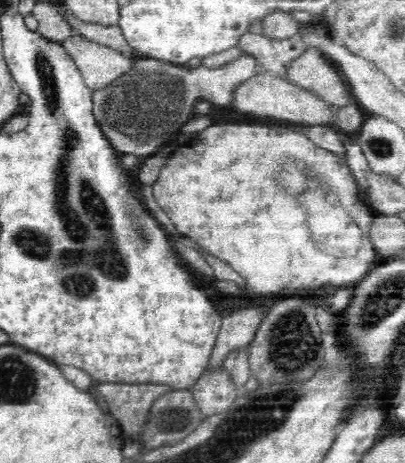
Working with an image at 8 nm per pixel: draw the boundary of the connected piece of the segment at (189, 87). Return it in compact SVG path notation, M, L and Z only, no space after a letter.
M242 54L240 57L226 62L220 67L210 68L198 65L197 68L190 68L186 65L176 65L172 62L160 59L144 58L137 60L125 74L102 89L93 93L93 113L96 115L98 125L106 133L110 145L118 153L132 153L142 161L150 155L160 151L162 145L171 143L170 139L178 135L178 131L194 117L194 105L199 101L207 101L210 104L220 106L232 106L234 89L246 79L256 75L257 60L250 54Z

